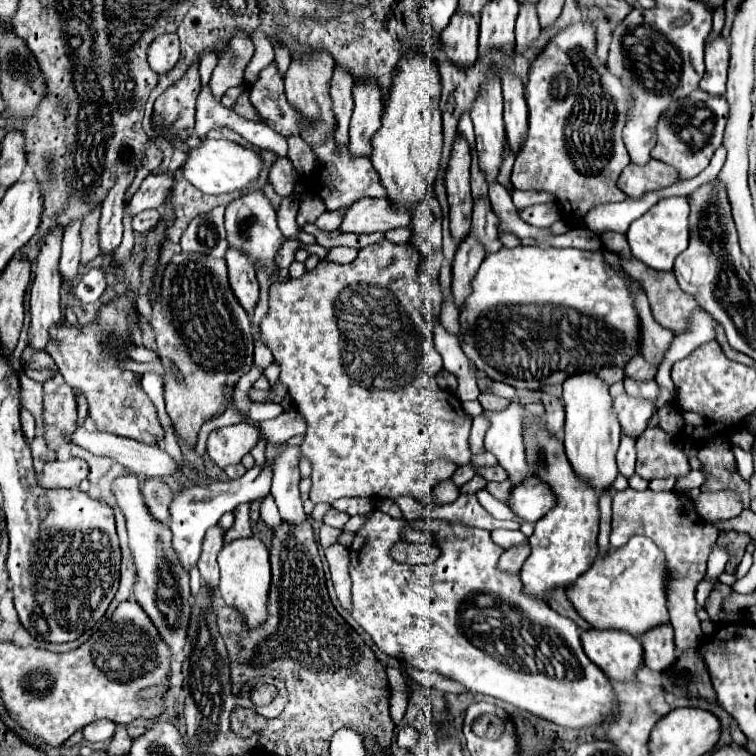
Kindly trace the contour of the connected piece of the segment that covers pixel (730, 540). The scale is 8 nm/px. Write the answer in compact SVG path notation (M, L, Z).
M729 530L729 532L721 532L719 534L721 538L717 538L717 542L719 544L727 544L727 548L729 548L729 554L731 554L731 558L729 558L729 562L727 562L727 568L725 568L725 572L727 574L733 574L735 572L735 568L737 568L737 564L741 562L741 558L743 558L743 554L745 554L745 548L747 548L747 544L749 544L749 536L747 534L741 534L741 532L735 532L735 530Z

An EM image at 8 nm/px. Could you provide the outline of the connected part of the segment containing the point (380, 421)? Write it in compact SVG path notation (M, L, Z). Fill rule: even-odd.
M381 240L377 244L365 246L359 250L357 258L351 264L339 266L333 262L319 262L315 270L305 272L299 280L287 280L287 282L273 282L269 288L269 316L263 318L261 322L261 336L259 340L271 350L273 360L279 364L281 374L279 382L287 388L289 396L293 398L297 410L307 422L307 432L305 432L305 442L301 444L301 458L307 458L311 462L311 500L317 502L327 502L331 504L337 498L343 496L379 496L379 498L391 498L395 500L401 494L413 496L425 504L425 518L427 520L449 520L449 522L463 522L475 528L483 530L497 530L497 528L509 528L509 530L519 530L517 522L507 522L507 520L495 520L477 500L475 494L461 494L455 504L431 504L429 494L431 486L425 480L425 468L433 458L447 458L451 462L469 462L471 450L467 444L467 436L471 430L473 416L461 410L461 402L457 396L441 390L435 382L435 374L443 370L443 362L439 352L435 350L433 344L433 326L423 318L421 314L421 294L419 294L419 282L417 282L417 266L421 262L421 252L419 250L409 250L409 244L393 244L389 240Z

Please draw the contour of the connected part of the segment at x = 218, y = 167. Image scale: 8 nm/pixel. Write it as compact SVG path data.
M205 138L199 148L191 148L187 152L187 160L181 166L181 174L205 194L247 190L257 182L261 170L263 170L263 158L251 148L245 148L229 140L209 140L209 138Z

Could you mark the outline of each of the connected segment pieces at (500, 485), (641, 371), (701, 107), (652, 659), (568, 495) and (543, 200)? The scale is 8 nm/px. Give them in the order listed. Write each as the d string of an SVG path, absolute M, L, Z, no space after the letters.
M505 480L505 482L489 482L487 484L487 490L497 498L497 500L501 500L501 502L507 502L509 500L509 480Z
M643 356L633 358L633 362L629 362L629 364L625 366L625 376L633 378L633 380L637 380L637 382L653 380L653 378L655 378L655 372L657 372L657 370L653 370L653 366L649 366Z
M695 90L693 94L689 94L689 98L683 98L681 102L669 106L669 110L661 116L657 124L657 144L651 150L651 158L673 166L679 174L679 180L695 178L709 166L711 156L721 146L727 114L729 106L725 102L725 96L709 98L709 94L701 94L701 90Z
M659 626L657 630L649 630L645 638L641 638L645 644L645 666L649 666L655 672L665 672L677 662L677 648L675 648L675 636L671 626Z
M529 434L525 438L525 448L529 454L529 464L533 466L533 474L545 478L553 492L557 494L555 510L549 510L541 520L535 522L535 532L529 538L531 556L521 568L523 592L549 602L553 590L575 584L575 580L585 574L591 564L597 560L597 532L599 532L599 498L589 490L589 486L581 486L577 478L573 478L573 470L569 470L569 460L565 458L565 450L561 442L553 442L553 438L545 438L545 434Z
M515 190L513 192L513 204L517 210L523 210L523 208L529 208L533 204L547 204L547 202L553 202L553 196L547 194L547 192L535 192L535 190Z

